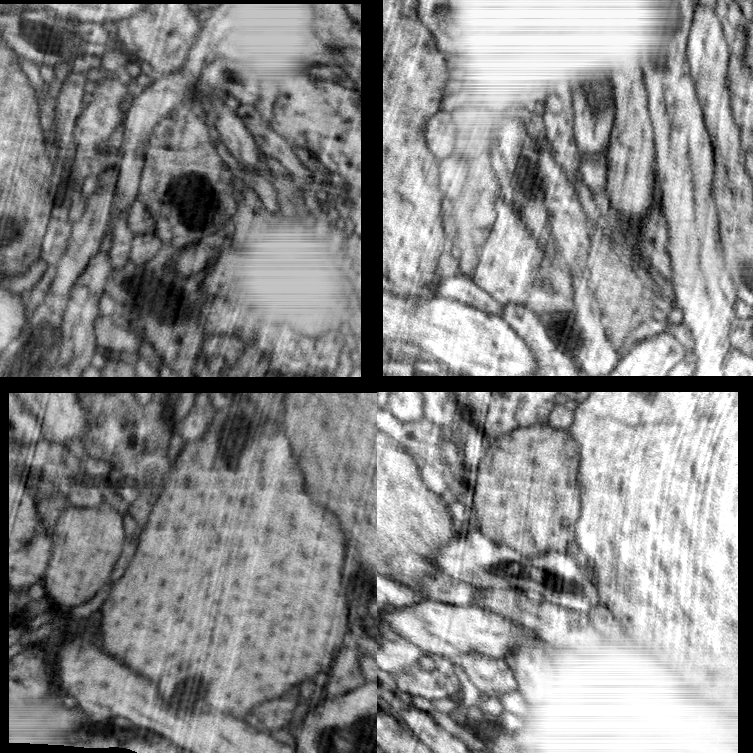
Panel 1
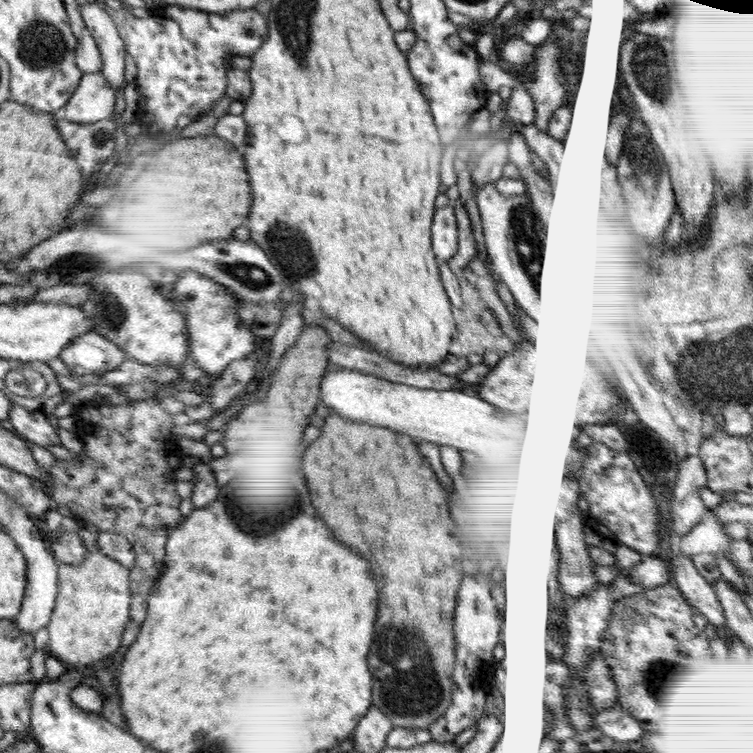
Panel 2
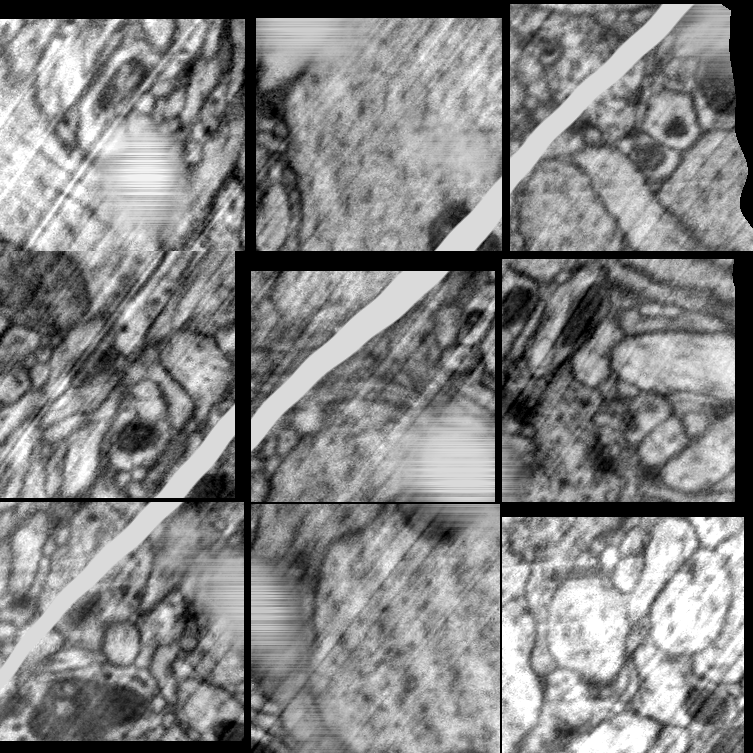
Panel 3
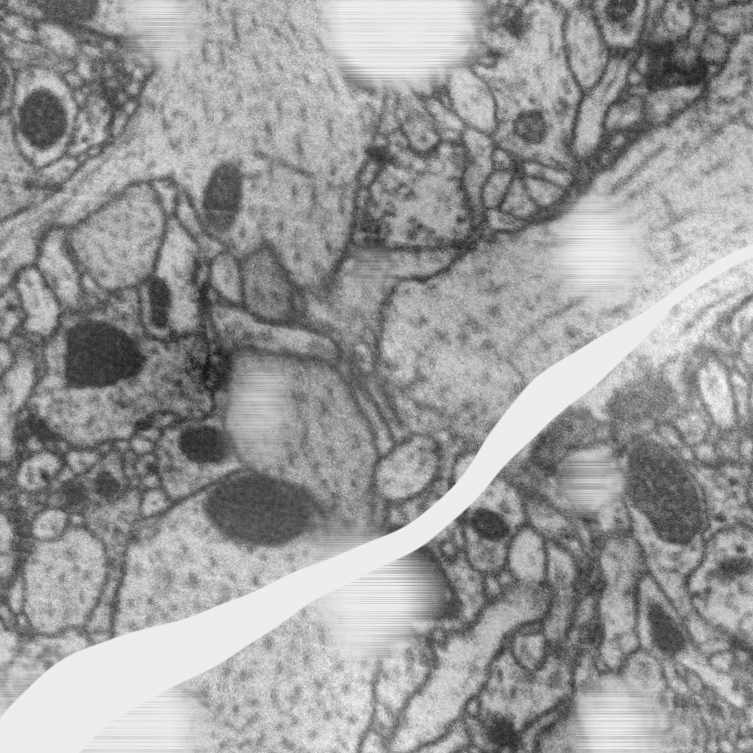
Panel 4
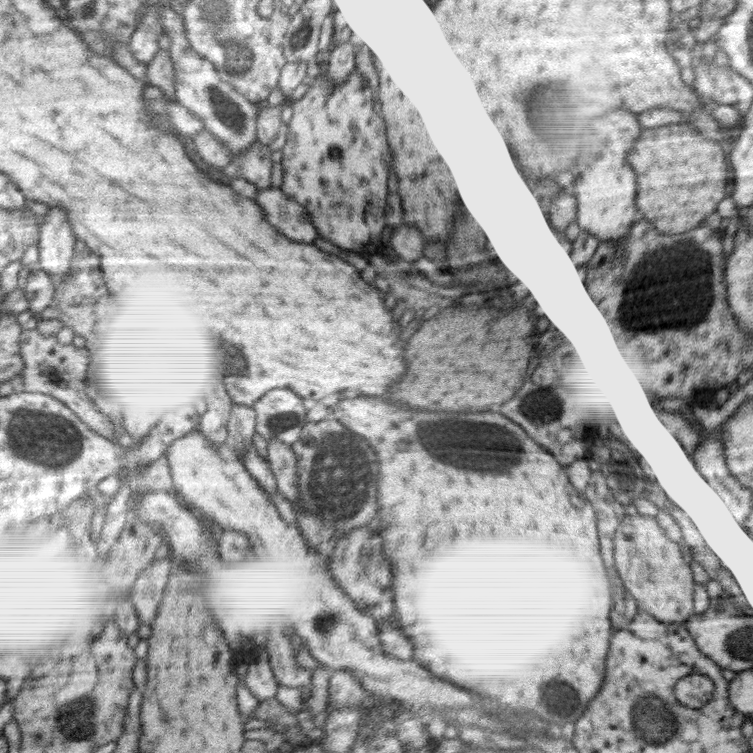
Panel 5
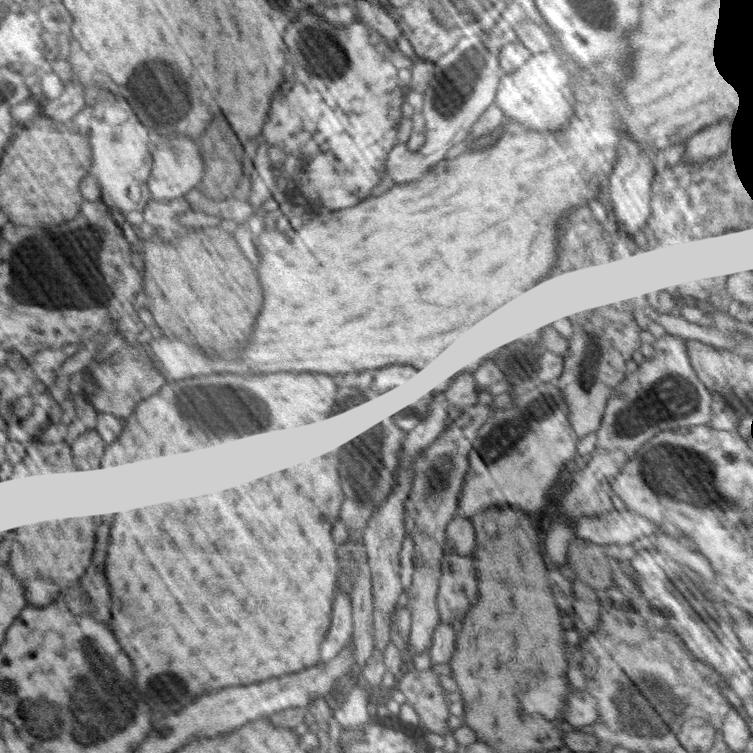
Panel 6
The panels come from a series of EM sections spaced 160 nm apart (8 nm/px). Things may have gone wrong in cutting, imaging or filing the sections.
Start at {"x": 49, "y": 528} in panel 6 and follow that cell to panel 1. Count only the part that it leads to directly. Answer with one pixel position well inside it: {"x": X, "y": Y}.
{"x": 88, "y": 541}

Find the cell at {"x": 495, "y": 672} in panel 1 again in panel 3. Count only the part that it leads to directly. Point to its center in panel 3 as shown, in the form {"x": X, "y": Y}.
{"x": 590, "y": 363}

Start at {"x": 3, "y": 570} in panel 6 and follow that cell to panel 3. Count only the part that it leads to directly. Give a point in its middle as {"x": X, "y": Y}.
{"x": 670, "y": 692}

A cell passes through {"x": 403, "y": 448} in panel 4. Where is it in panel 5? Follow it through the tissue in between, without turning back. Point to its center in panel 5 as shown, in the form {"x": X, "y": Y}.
{"x": 497, "y": 532}

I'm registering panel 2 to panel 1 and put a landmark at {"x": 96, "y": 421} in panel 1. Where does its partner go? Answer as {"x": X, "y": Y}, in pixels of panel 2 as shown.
{"x": 92, "y": 489}

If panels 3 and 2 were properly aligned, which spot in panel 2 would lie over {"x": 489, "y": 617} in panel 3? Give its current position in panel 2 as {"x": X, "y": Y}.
{"x": 201, "y": 600}

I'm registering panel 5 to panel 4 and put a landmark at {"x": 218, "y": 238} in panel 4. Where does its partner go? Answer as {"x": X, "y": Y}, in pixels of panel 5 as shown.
{"x": 566, "y": 183}

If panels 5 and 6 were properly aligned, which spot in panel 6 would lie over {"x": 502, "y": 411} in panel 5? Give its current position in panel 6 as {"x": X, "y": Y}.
{"x": 182, "y": 369}

